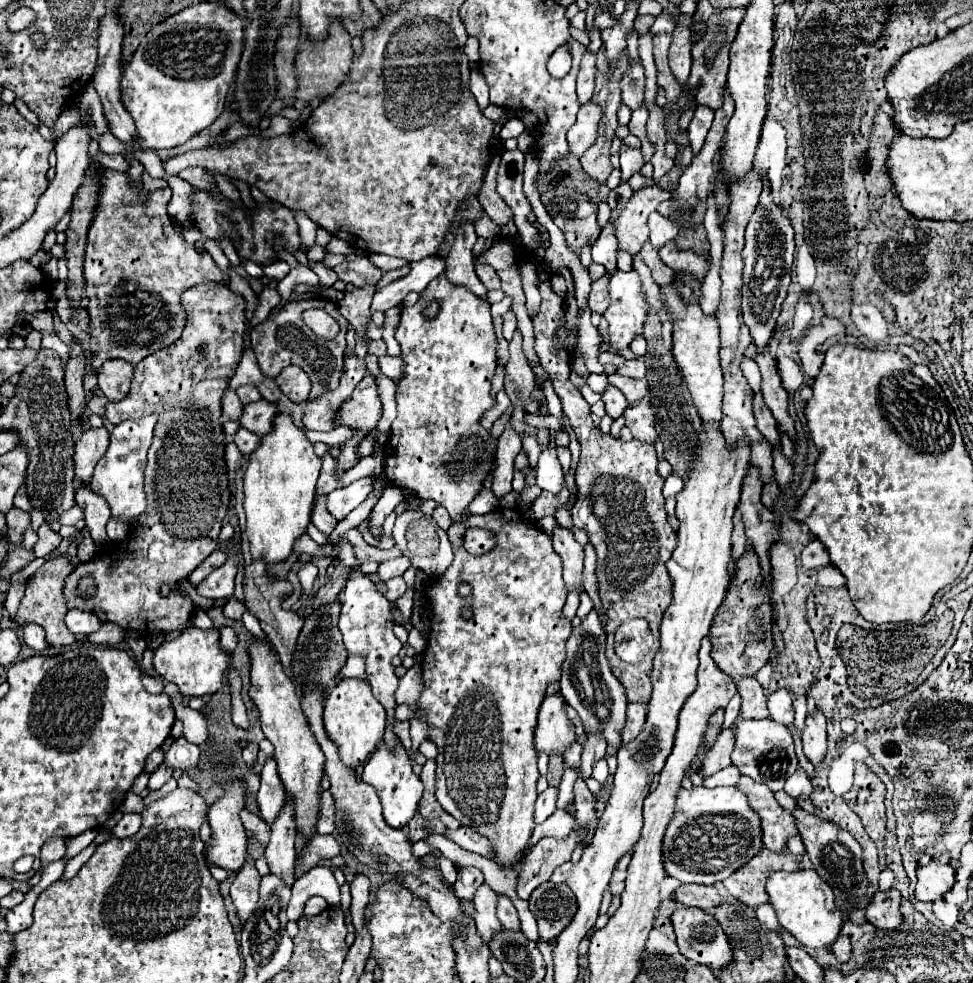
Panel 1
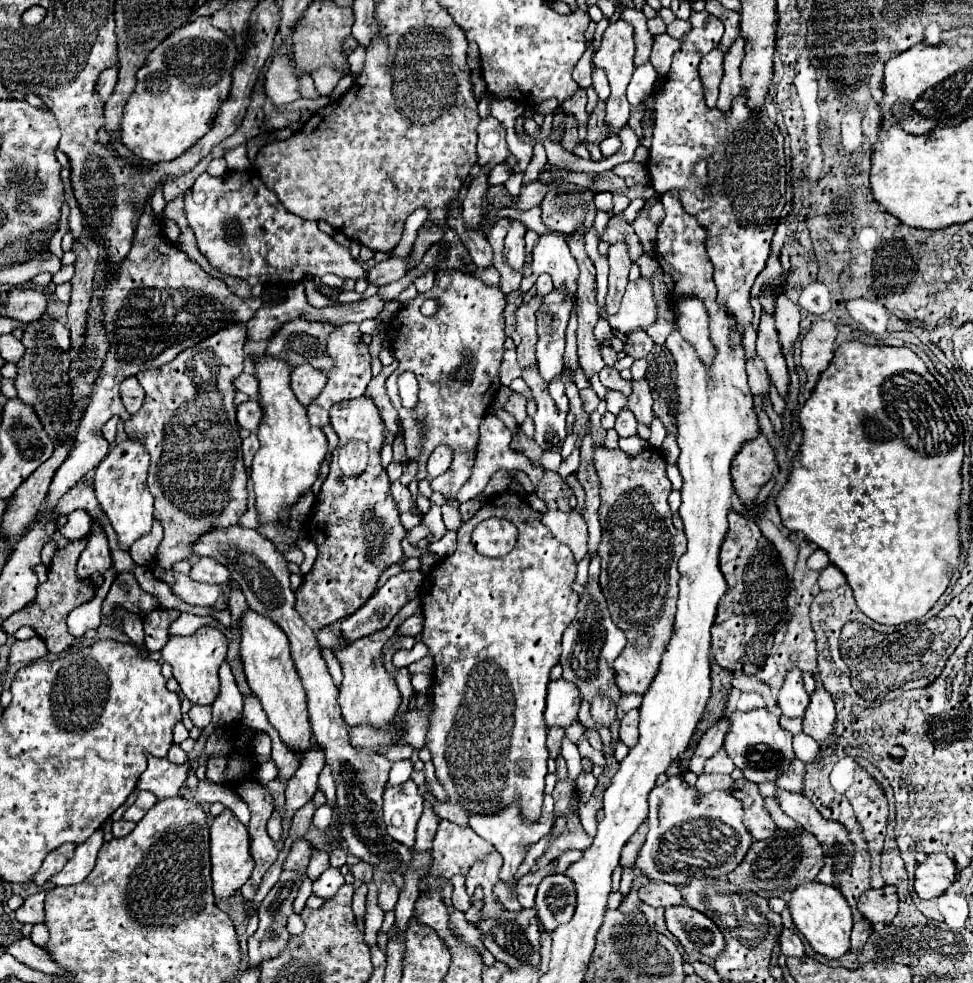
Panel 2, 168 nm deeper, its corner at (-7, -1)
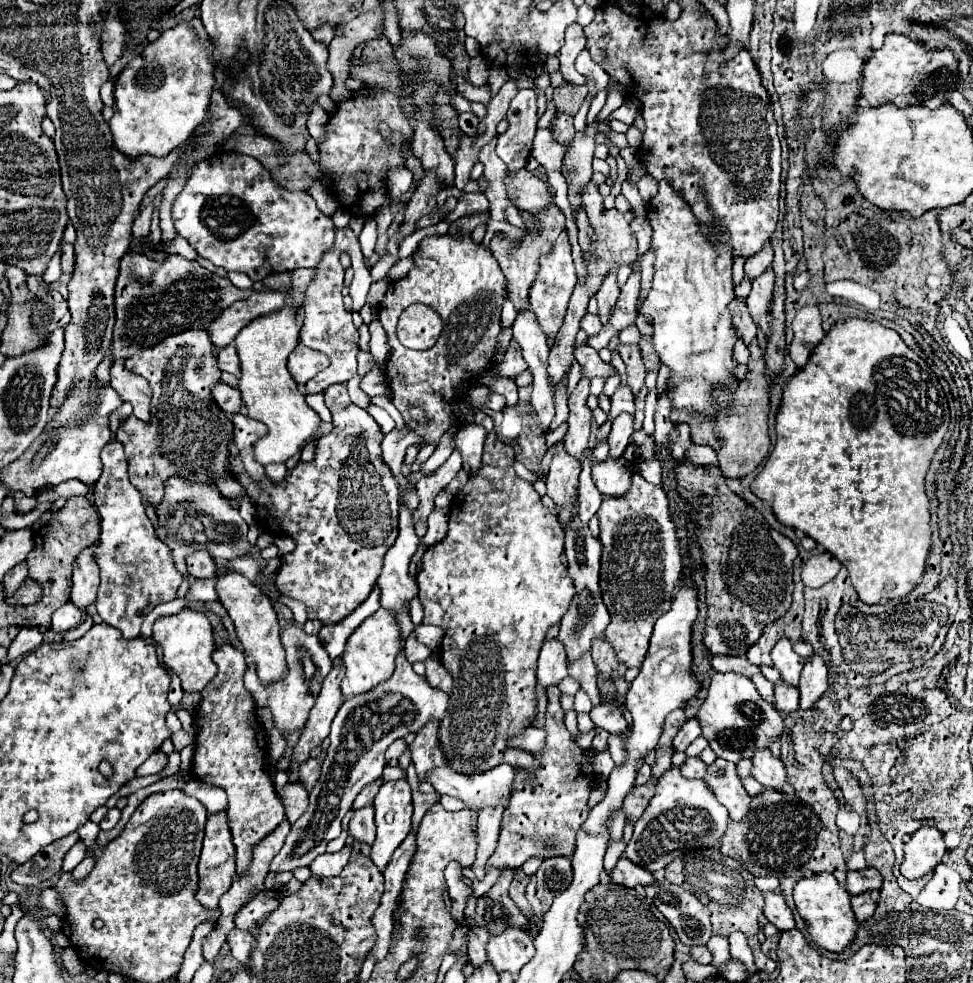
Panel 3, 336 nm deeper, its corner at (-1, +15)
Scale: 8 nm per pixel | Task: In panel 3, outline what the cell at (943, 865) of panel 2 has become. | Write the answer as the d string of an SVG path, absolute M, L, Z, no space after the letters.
M933 826L919 828L911 840L905 844L905 858L901 862L901 874L907 880L921 878L935 870L937 864L941 864L943 854L947 852L943 834Z

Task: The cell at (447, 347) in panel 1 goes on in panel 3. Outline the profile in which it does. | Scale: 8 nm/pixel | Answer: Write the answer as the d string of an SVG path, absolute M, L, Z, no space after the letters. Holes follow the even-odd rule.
M451 234L425 236L413 252L415 268L397 282L391 282L383 302L379 304L379 320L387 332L391 354L387 360L387 380L393 390L393 406L401 412L407 426L417 422L409 414L409 406L421 406L427 410L429 422L423 424L417 434L425 442L437 444L443 432L453 424L463 424L463 416L457 408L457 388L469 384L469 376L489 370L493 366L493 354L497 348L497 336L501 332L501 308L507 298L505 276L483 242L473 242L471 236L455 238ZM409 304L427 304L437 310L445 322L445 328L437 344L425 352L409 350L399 344L395 334L397 320ZM473 368L473 370L469 370Z

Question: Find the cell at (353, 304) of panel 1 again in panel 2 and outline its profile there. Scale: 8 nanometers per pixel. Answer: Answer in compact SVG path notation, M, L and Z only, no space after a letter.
M399 258L385 260L385 262L375 264L369 270L367 282L373 284L373 286L377 286L377 288L381 288L381 286L387 286L387 284L399 280L407 270L409 270L409 260L399 260Z

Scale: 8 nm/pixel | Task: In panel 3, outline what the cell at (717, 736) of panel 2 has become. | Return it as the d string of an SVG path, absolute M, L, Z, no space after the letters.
M689 718L677 732L677 736L673 738L673 746L675 750L685 750L695 738L701 736L701 726L697 722L697 718Z

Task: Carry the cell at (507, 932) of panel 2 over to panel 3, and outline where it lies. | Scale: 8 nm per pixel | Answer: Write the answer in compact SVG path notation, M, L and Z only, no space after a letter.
M505 870L499 880L493 884L493 888L479 898L475 918L467 920L467 924L485 924L491 934L503 932L509 926L525 928L527 920L517 912L513 900L509 898L509 886L513 880L513 870Z

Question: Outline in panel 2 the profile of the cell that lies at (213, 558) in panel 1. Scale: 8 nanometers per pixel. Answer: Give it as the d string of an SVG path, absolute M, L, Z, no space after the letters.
M199 558L197 562L193 562L189 576L195 582L205 582L205 584L223 584L231 578L229 570L213 558Z

